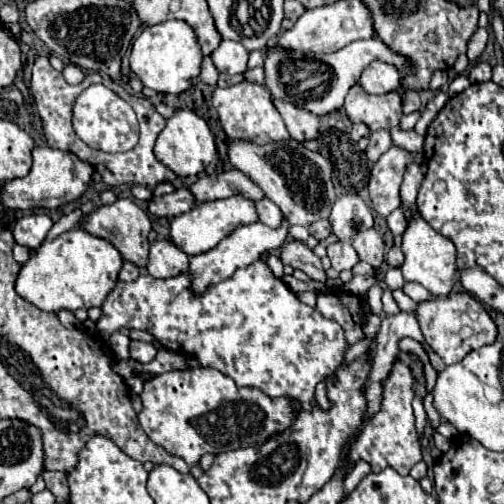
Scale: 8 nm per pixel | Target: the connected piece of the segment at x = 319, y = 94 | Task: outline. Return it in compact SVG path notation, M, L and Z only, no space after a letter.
M375 37L375 39L349 43L347 49L335 51L331 55L313 55L311 61L299 51L293 53L293 51L267 49L265 51L265 85L273 97L287 99L287 101L291 101L291 103L315 113L315 115L325 115L325 113L331 113L333 109L343 107L343 99L345 99L347 91L359 81L361 71L373 59L395 65L401 75L413 73L413 63L405 55L395 53L379 37Z

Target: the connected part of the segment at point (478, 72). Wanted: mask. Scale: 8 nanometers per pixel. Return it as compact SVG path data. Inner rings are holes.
M485 62L476 64L470 74L469 80L473 83L482 83L491 80L492 78L492 67Z

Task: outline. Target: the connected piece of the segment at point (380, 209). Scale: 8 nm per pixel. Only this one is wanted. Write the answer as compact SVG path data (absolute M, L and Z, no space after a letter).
M393 145L375 163L369 177L369 197L379 215L387 217L401 205L399 189L403 183L403 171L411 161L419 161L419 157L411 157L411 153Z

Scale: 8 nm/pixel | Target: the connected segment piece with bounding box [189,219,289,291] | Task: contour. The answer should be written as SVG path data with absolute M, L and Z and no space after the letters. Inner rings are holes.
M283 219L281 227L271 229L265 227L261 221L255 221L251 225L243 225L237 227L231 235L227 235L215 249L203 253L203 255L195 255L191 257L191 275L195 275L195 291L203 291L203 287L207 287L207 283L219 283L219 279L227 279L235 273L237 267L247 267L251 265L255 259L259 259L263 253L281 249L285 245L285 239L289 235L289 221Z

